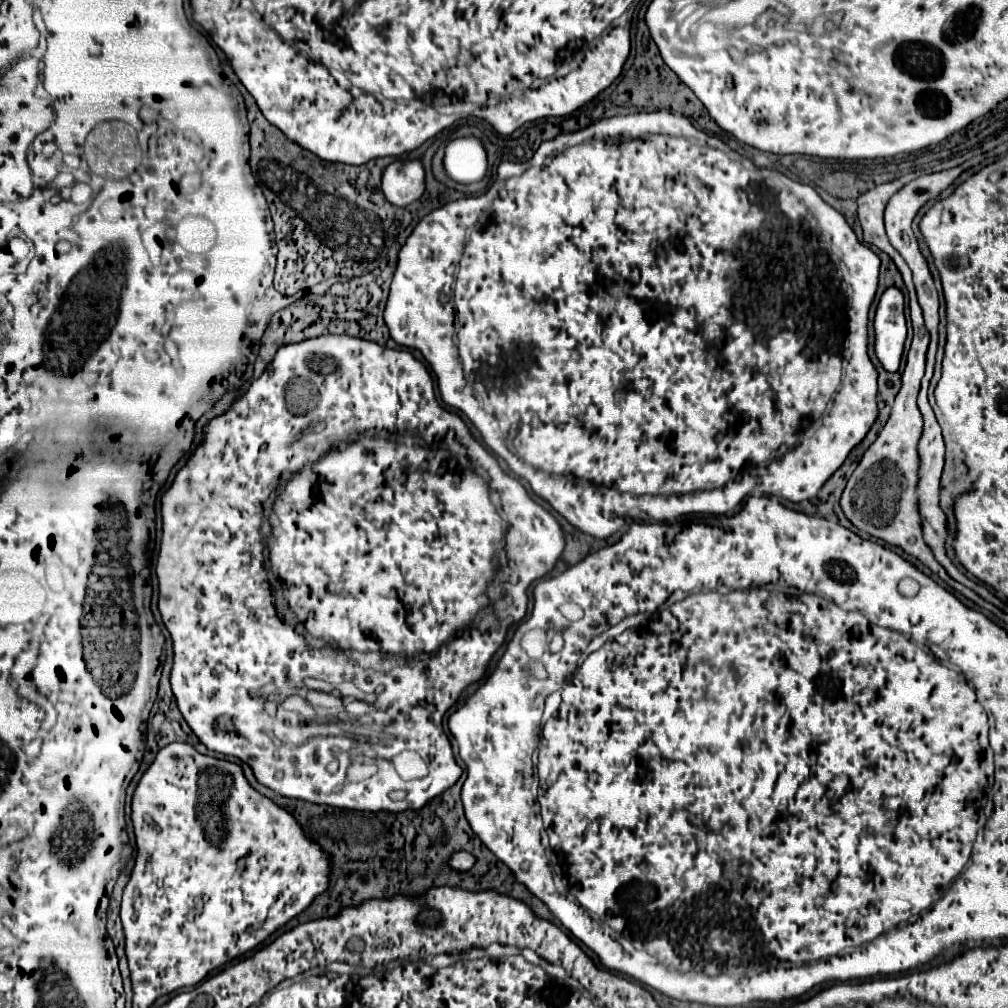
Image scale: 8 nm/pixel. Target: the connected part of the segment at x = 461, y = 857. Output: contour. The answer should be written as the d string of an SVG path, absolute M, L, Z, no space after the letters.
M456 852L448 858L448 866L452 870L458 870L458 872L466 872L474 866L474 856L468 854L468 852Z

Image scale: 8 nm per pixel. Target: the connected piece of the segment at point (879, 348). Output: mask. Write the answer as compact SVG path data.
M888 288L878 304L874 318L874 350L876 358L888 372L900 368L902 350L906 342L906 318L904 318L904 296L898 288Z

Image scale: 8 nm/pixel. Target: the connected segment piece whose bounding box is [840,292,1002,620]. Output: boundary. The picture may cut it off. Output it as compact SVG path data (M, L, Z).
M912 292L910 296L910 318L912 318L912 328L914 328L914 340L912 340L912 348L908 352L908 360L906 360L906 368L902 374L902 388L894 400L892 412L888 422L884 424L884 428L880 430L878 438L870 444L870 448L864 452L858 468L852 472L842 498L840 498L840 506L844 516L862 532L884 540L892 546L902 548L906 554L914 556L916 560L920 560L924 566L928 566L934 574L938 574L948 586L952 586L956 592L964 594L968 600L972 600L974 604L978 604L980 608L992 612L996 618L1002 620L1002 612L992 606L990 602L984 602L976 592L972 592L970 588L962 586L960 582L952 580L946 570L936 562L936 558L932 556L932 550L928 548L928 544L922 538L922 524L920 524L920 514L916 508L916 482L918 482L918 454L916 454L916 444L918 438L922 434L922 416L920 410L916 406L916 398L918 398L918 390L920 390L920 380L924 376L924 364L926 364L926 350L928 350L928 330L924 326L924 316L922 316L922 308L916 300L916 292Z

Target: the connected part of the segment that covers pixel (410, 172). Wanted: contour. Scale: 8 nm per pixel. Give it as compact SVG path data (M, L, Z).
M396 160L382 174L382 192L386 200L404 208L416 202L424 192L424 168L420 160Z

